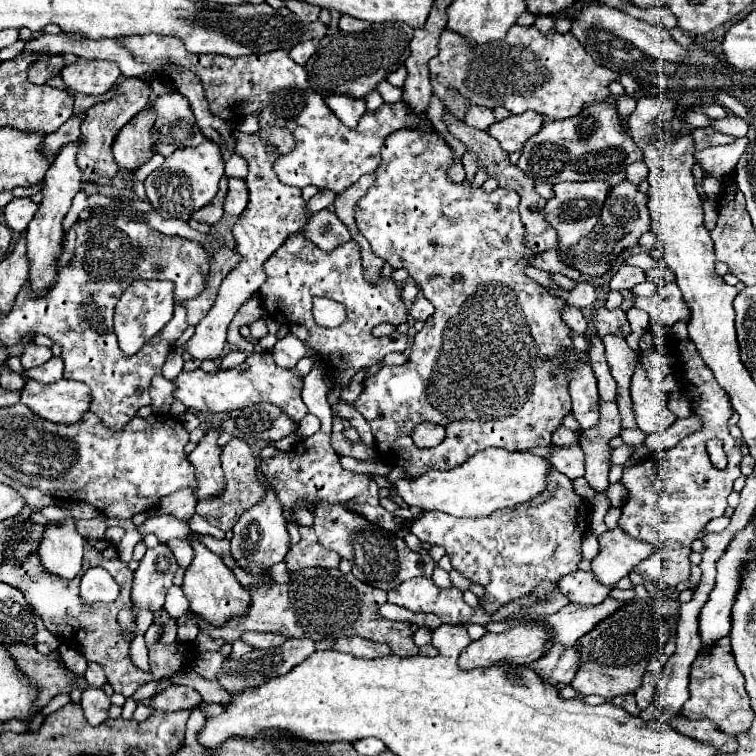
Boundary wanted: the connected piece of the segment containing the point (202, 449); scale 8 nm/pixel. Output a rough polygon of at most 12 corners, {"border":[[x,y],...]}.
{"border":[[205,429],[189,453],[197,499],[223,489],[219,429]]}

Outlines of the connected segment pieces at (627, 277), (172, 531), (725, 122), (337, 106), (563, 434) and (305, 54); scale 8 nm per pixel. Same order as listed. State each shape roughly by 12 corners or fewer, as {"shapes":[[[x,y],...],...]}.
{"shapes":[[[623,265],[611,277],[615,291],[629,289],[645,281],[643,269]],[[153,517],[137,529],[155,533],[161,543],[185,539],[189,525],[175,517]],[[731,115],[711,121],[711,127],[733,137],[743,137],[749,125]],[[327,97],[325,103],[349,129],[367,113],[365,101]],[[559,427],[553,433],[555,445],[573,445],[577,443],[577,433]],[[313,41],[297,43],[291,49],[291,59],[299,65],[313,55]]]}

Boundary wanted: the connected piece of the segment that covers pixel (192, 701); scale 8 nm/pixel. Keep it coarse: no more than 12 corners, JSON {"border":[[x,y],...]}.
{"border":[[171,685],[151,697],[151,709],[179,711],[201,703],[191,687]]}

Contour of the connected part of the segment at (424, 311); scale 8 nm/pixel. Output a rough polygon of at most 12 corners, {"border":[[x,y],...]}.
{"border":[[417,297],[409,313],[413,319],[427,321],[433,305],[425,297]]}

